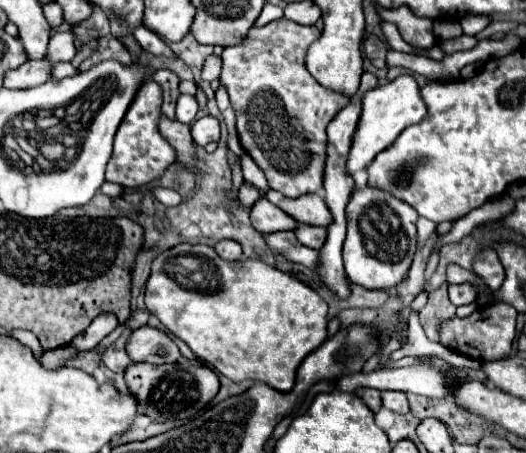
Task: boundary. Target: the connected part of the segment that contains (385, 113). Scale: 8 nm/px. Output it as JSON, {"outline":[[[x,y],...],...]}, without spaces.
{"outline":[[[399,75],[397,79],[367,91],[363,97],[363,113],[361,113],[353,147],[347,159],[347,167],[349,167],[347,171],[353,175],[355,171],[365,169],[379,151],[387,149],[399,137],[399,133],[405,127],[423,121],[425,115],[427,115],[427,107],[425,107],[425,101],[421,101],[421,87],[411,75]]]}

